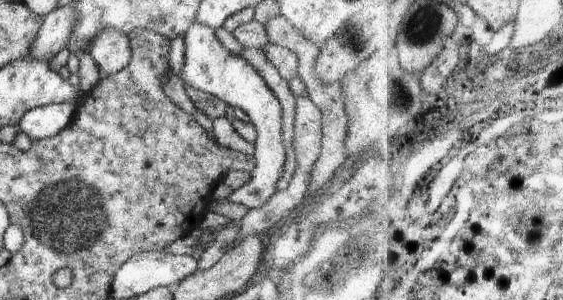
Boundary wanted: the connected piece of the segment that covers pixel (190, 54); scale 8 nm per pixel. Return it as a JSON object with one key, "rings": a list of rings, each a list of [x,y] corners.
{"rings":[[[194,22],[184,33],[184,47],[186,47],[186,57],[180,75],[183,83],[222,99],[230,107],[242,109],[246,115],[249,115],[257,133],[256,141],[253,143],[256,167],[251,171],[249,182],[245,183],[244,187],[233,190],[224,199],[214,198],[211,207],[222,203],[244,205],[246,209],[262,207],[268,199],[272,199],[272,195],[278,192],[276,184],[284,175],[286,165],[286,149],[282,143],[282,107],[278,96],[268,89],[268,83],[264,83],[258,71],[244,57],[228,51],[225,44],[216,39],[215,30],[211,27]]]}

